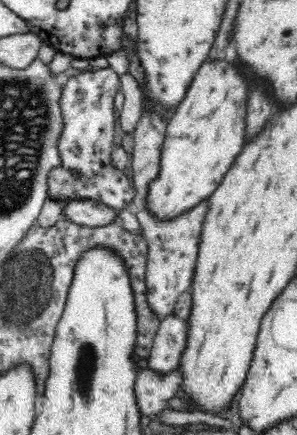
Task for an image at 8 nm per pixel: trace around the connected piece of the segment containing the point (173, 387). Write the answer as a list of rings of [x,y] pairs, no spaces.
[[[148,367],[145,370],[140,370],[137,374],[134,385],[134,394],[137,405],[139,406],[140,414],[153,417],[162,409],[165,409],[169,399],[182,395],[182,389],[180,389],[181,382],[182,375],[180,367],[177,367],[175,371],[171,371],[171,373],[165,375],[159,375],[158,373],[151,371]]]

